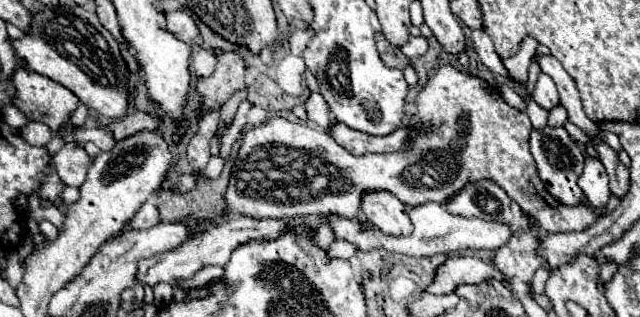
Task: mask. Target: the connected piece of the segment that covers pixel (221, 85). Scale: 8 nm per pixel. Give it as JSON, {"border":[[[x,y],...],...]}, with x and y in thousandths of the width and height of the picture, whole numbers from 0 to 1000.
{"border":[[[369,161],[344,167],[338,224],[328,243],[309,256],[309,287],[316,300],[316,350],[325,356],[334,338],[347,338],[356,306],[381,274],[381,186]]]}

